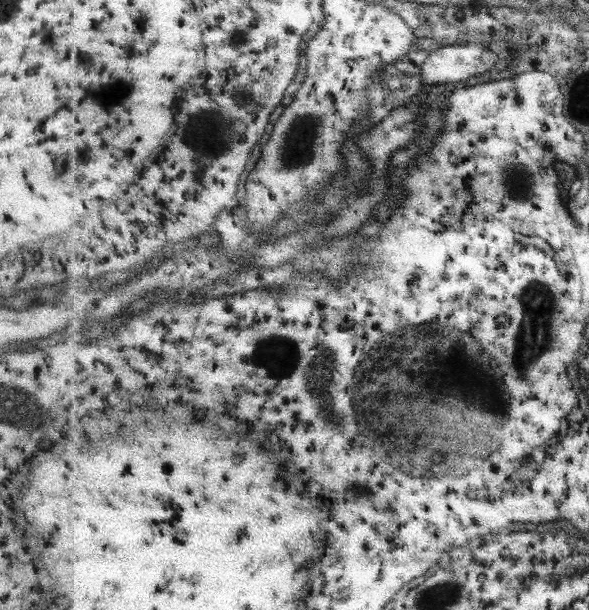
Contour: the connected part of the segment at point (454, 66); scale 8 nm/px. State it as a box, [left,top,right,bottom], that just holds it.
[423,44,499,90]

